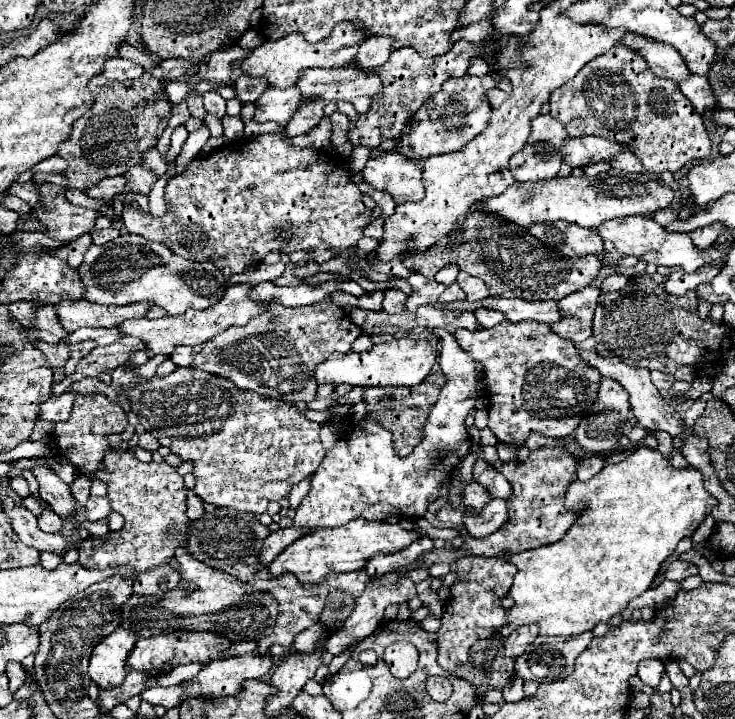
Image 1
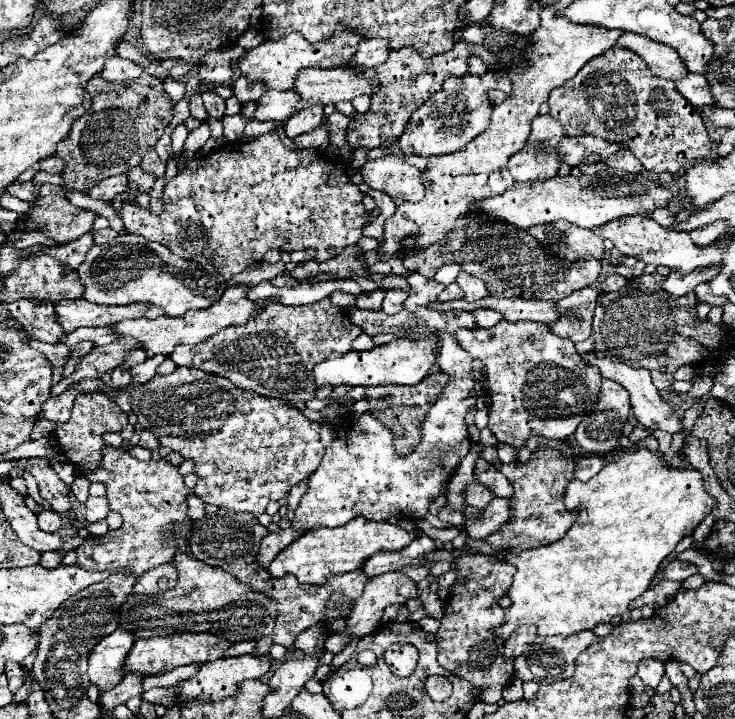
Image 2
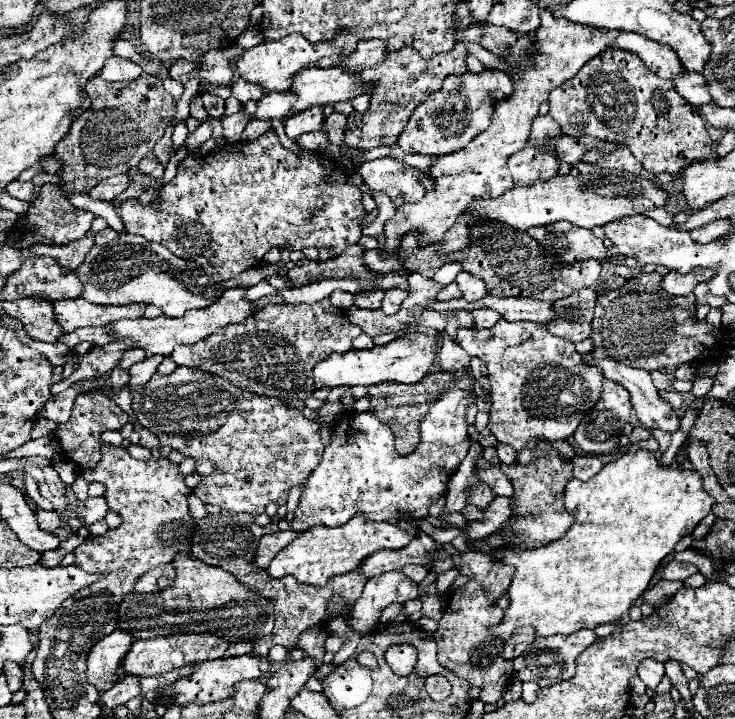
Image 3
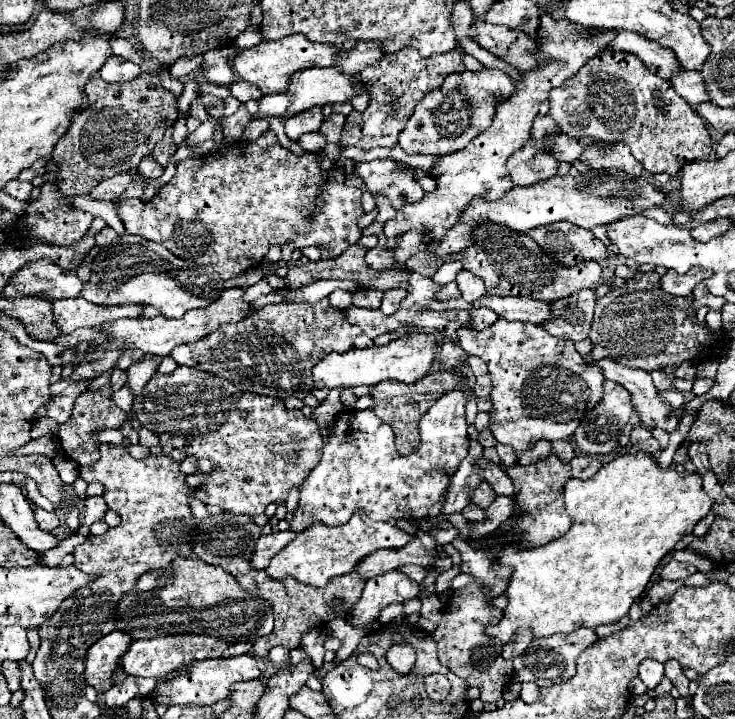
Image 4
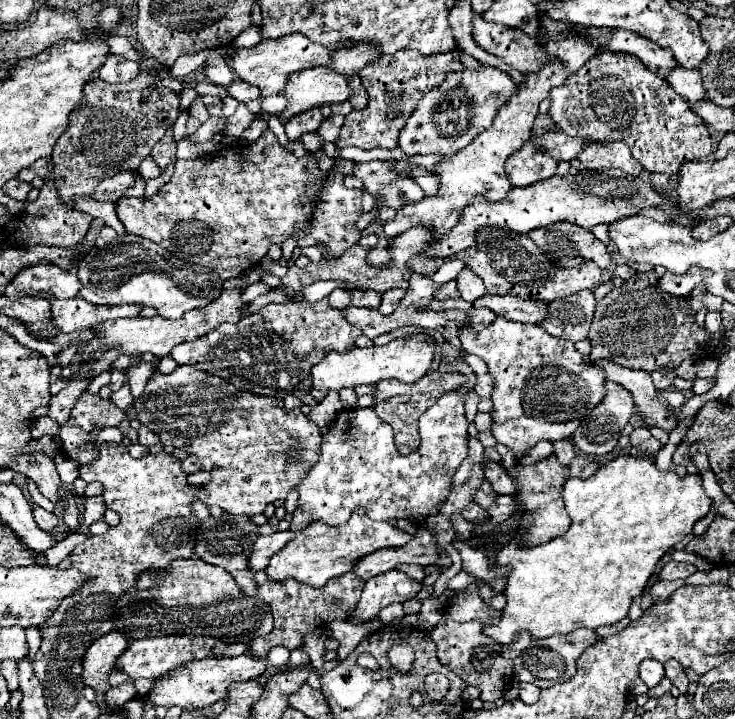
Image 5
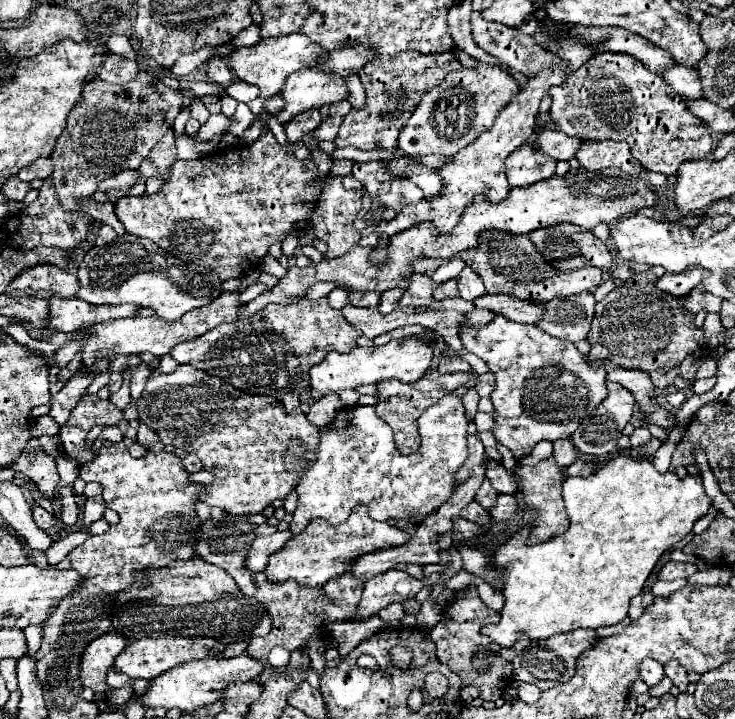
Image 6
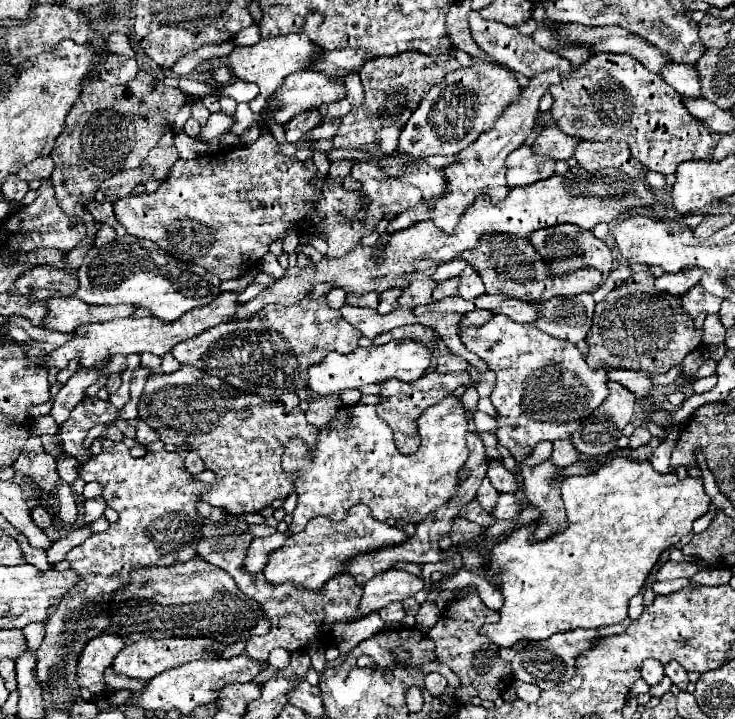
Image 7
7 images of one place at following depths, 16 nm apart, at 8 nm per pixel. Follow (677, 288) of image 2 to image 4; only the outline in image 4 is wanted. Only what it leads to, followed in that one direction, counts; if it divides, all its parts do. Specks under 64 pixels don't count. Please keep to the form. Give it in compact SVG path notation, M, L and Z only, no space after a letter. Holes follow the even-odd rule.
M692 268L686 274L674 274L666 272L660 280L660 288L672 296L688 296L696 284L700 284L704 278L708 278L710 272L704 272L702 268Z

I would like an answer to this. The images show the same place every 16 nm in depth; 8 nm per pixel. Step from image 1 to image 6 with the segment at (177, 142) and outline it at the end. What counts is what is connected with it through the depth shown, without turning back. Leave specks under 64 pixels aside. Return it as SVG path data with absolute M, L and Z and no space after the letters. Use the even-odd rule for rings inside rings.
M190 106L180 109L180 112L174 121L174 126L172 127L175 138L181 136L182 134L186 134L185 125L190 117Z

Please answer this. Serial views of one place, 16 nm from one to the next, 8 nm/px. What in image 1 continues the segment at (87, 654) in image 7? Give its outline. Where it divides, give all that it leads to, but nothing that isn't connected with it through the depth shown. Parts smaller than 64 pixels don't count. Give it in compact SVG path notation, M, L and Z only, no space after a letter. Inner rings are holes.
M116 628L110 636L106 636L90 656L88 676L92 682L98 684L100 690L108 690L118 686L126 674L126 658L136 642L134 632L124 628Z

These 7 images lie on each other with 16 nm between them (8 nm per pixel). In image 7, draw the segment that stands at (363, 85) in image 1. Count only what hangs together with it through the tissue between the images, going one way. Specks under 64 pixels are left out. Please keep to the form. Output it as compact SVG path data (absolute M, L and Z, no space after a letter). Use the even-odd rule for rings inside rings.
M300 70L284 78L284 88L270 96L268 100L280 102L278 108L268 110L266 118L284 126L296 114L318 108L320 104L330 104L344 98L344 80L336 76L326 76L312 70Z

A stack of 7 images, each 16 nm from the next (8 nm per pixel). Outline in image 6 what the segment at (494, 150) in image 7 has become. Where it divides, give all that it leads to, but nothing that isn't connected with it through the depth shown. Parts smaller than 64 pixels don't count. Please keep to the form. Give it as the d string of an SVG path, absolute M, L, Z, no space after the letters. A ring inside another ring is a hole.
M548 68L532 78L528 78L528 84L520 90L520 94L516 96L516 100L512 100L512 104L508 104L500 116L494 122L494 128L490 128L488 132L480 134L468 148L460 150L450 164L444 164L440 168L440 174L444 176L444 192L440 192L440 196L436 200L422 200L420 204L412 206L412 208L404 208L404 212L396 214L394 220L388 222L386 226L386 234L396 234L402 232L410 226L416 226L420 222L434 222L434 226L440 232L452 232L452 228L458 224L462 212L466 206L472 204L474 196L484 194L490 200L502 200L510 186L506 182L506 166L504 160L508 158L510 152L514 152L516 148L520 148L526 138L532 134L534 130L534 122L538 116L538 104L540 100L546 96L548 88L554 84L560 84L564 80L564 72L560 68Z

